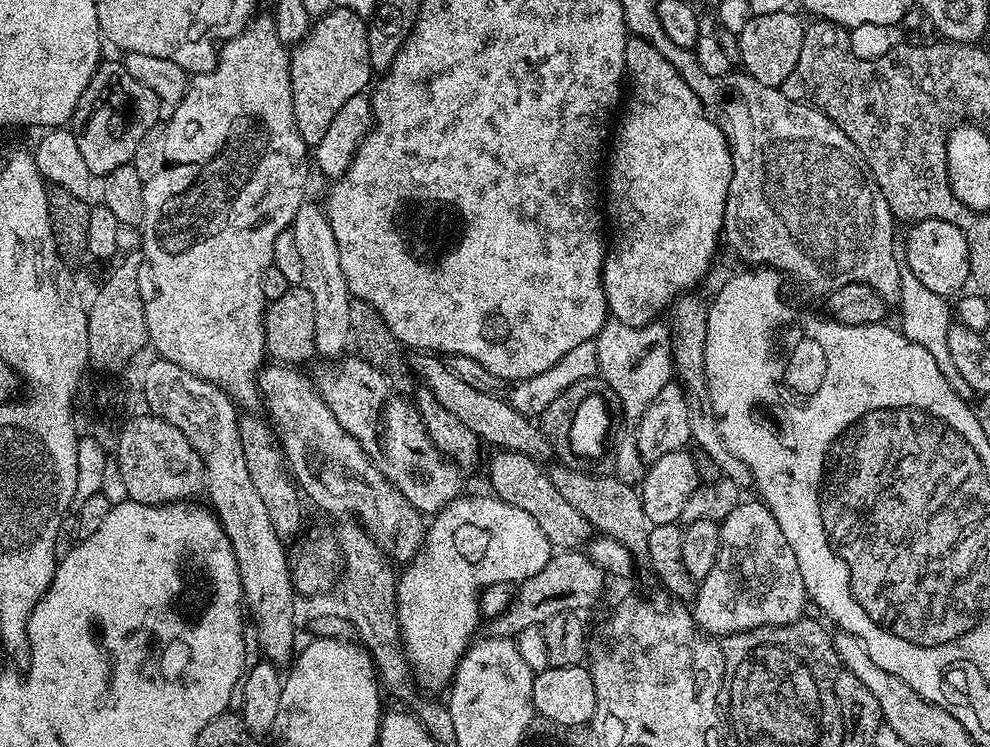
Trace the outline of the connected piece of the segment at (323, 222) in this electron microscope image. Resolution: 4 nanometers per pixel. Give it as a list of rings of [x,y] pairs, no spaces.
[[[312,200],[305,201],[295,214],[290,231],[294,234],[297,251],[301,255],[301,285],[309,291],[310,298],[313,299],[316,351],[321,357],[324,355],[324,358],[339,357],[351,339],[349,302],[352,295],[346,286],[337,239],[334,238],[325,209],[318,208]]]

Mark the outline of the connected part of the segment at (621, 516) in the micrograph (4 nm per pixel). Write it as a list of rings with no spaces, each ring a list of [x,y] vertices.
[[[566,466],[549,467],[547,473],[558,494],[561,494],[570,506],[591,522],[593,529],[596,529],[599,535],[614,538],[614,542],[626,546],[626,550],[630,550],[633,561],[647,561],[648,532],[653,529],[654,524],[650,522],[650,518],[647,518],[642,508],[640,493],[633,485],[622,482],[612,474],[579,476],[576,471]]]

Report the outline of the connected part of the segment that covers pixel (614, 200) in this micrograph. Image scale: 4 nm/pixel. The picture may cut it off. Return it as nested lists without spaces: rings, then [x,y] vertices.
[[[629,39],[624,66],[632,93],[629,96],[627,93],[622,108],[624,117],[617,128],[615,125],[606,156],[606,216],[612,219],[616,237],[610,240],[604,258],[604,293],[611,319],[641,328],[653,323],[659,312],[667,313],[677,296],[695,289],[692,287],[707,274],[716,247],[722,244],[732,151],[728,149],[723,127],[715,119],[704,116],[706,105],[686,86],[676,67],[657,50],[653,41]]]

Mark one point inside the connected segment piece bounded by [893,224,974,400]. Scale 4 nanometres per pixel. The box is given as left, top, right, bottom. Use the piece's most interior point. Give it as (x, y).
(925, 318)

